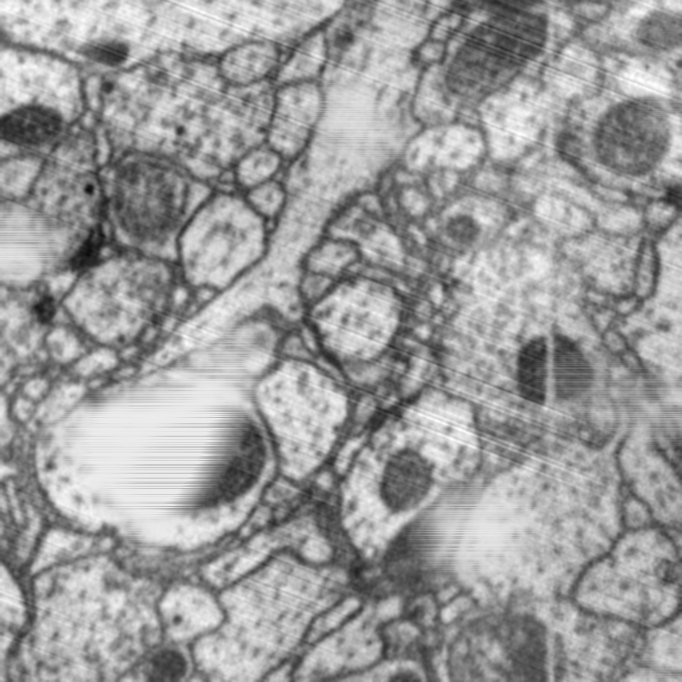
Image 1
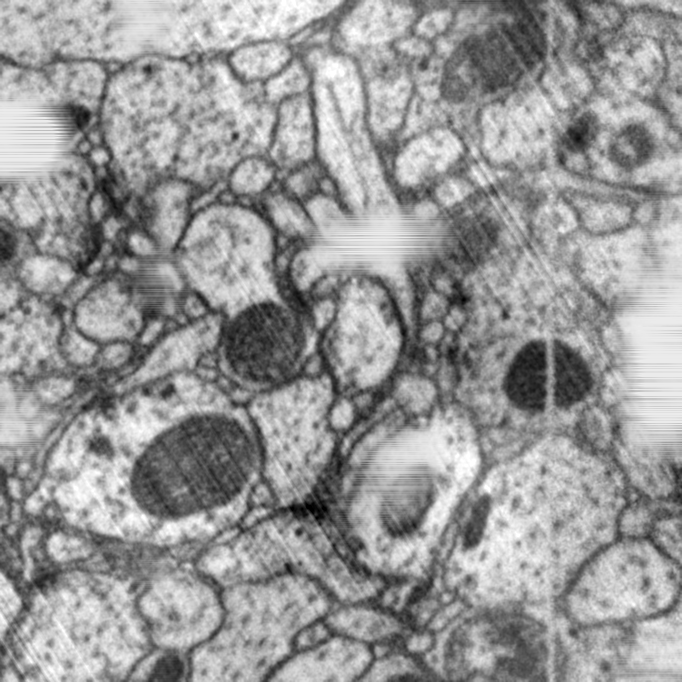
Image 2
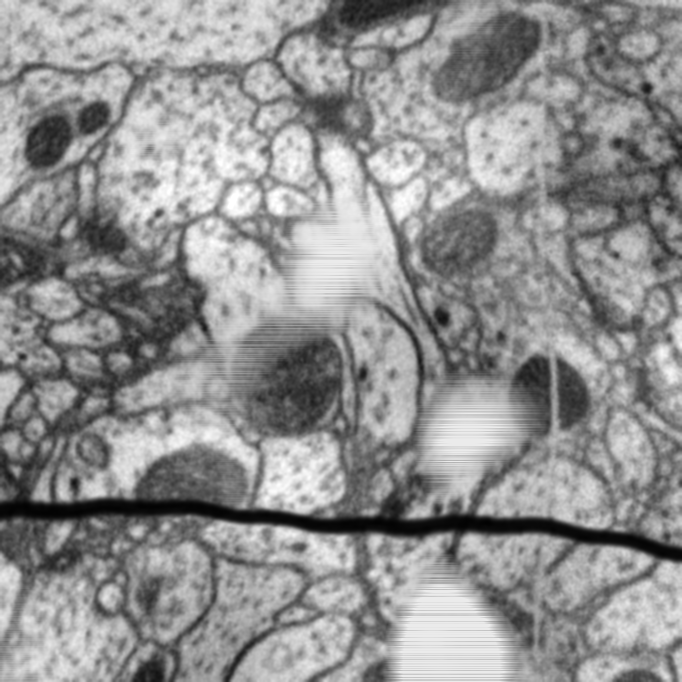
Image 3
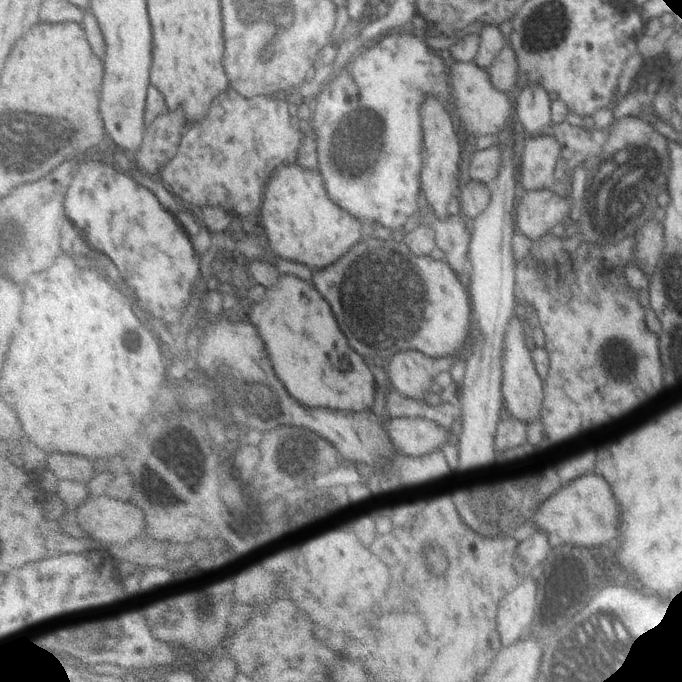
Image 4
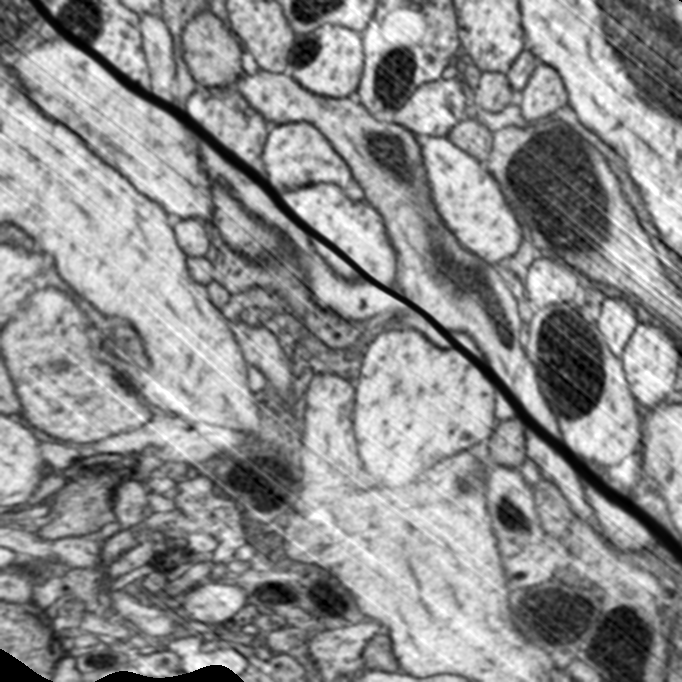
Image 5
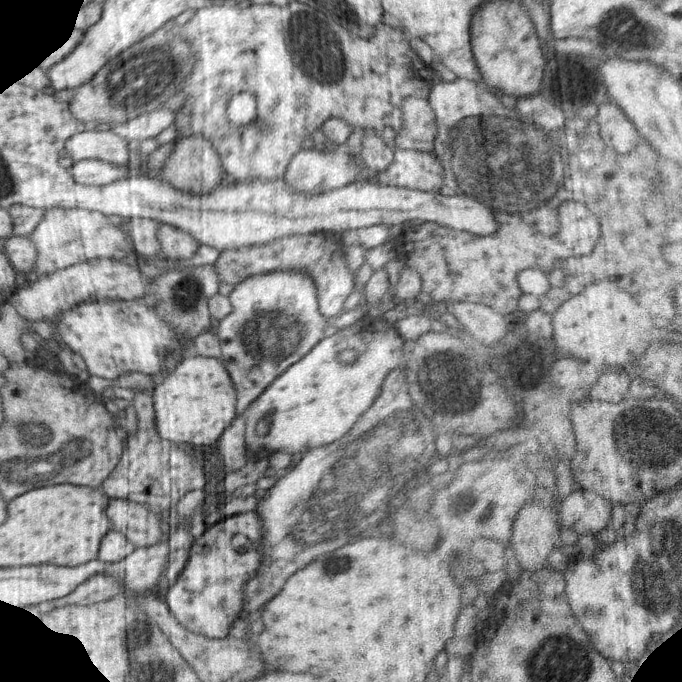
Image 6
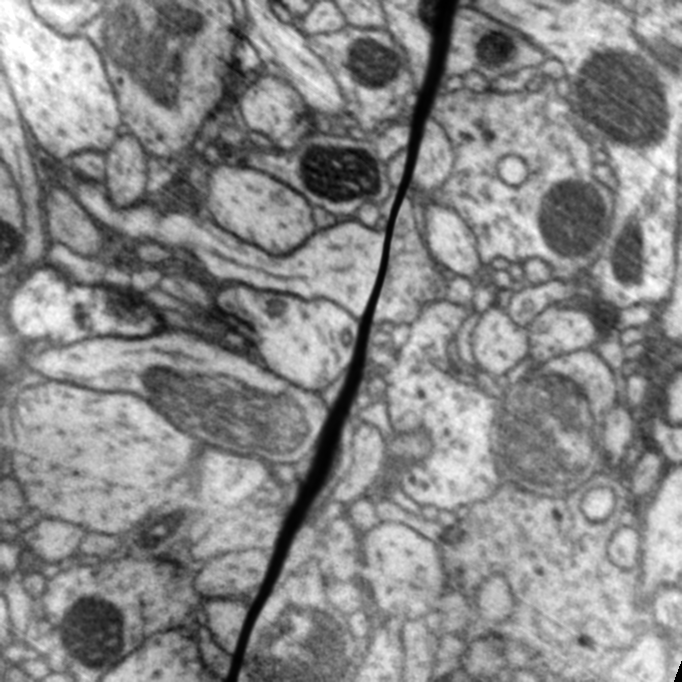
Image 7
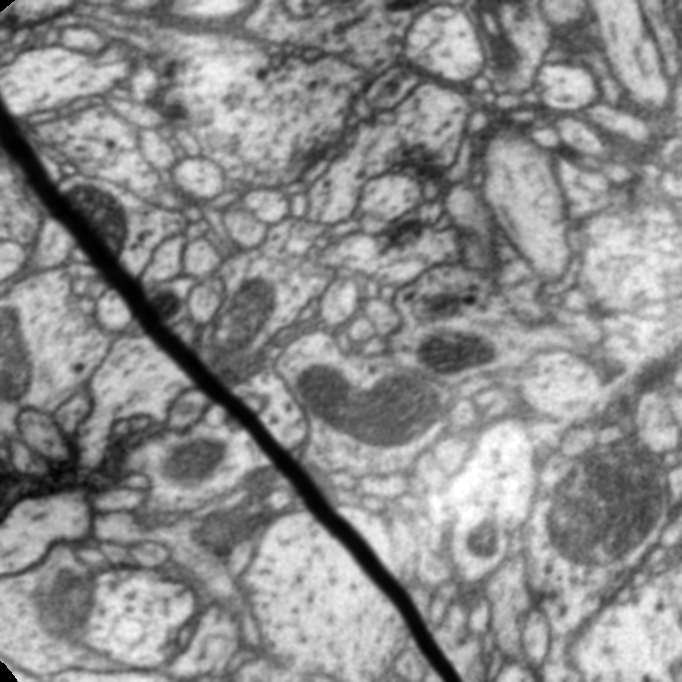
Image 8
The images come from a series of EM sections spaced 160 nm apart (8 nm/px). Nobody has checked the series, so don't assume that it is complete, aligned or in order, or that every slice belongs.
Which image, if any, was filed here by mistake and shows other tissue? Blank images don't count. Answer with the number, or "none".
5

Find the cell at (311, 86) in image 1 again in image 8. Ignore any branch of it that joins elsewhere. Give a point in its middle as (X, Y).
(390, 195)

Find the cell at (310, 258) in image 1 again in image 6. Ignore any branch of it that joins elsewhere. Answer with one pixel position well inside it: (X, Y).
(325, 258)

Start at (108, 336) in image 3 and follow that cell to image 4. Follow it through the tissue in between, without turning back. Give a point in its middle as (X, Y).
(541, 155)

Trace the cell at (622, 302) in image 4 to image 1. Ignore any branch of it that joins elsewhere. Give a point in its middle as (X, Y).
(185, 112)

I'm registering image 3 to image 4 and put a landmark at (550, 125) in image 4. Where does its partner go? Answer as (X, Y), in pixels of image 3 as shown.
(19, 349)

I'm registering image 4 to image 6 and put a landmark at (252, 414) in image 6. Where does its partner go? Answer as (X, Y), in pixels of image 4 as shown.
(289, 267)

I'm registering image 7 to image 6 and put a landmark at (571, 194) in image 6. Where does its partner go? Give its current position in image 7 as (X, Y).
(542, 512)

